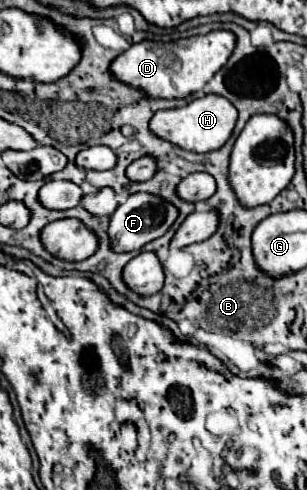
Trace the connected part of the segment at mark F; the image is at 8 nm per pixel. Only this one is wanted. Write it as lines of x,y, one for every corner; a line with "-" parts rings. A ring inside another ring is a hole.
133,194
129,196
109,218
107,224
107,234
111,240
111,248
113,252
131,252
131,250
139,250
141,246
145,246
147,242
163,236
169,226
175,222
177,218
177,208
171,206
169,202
161,200
159,196
153,194

